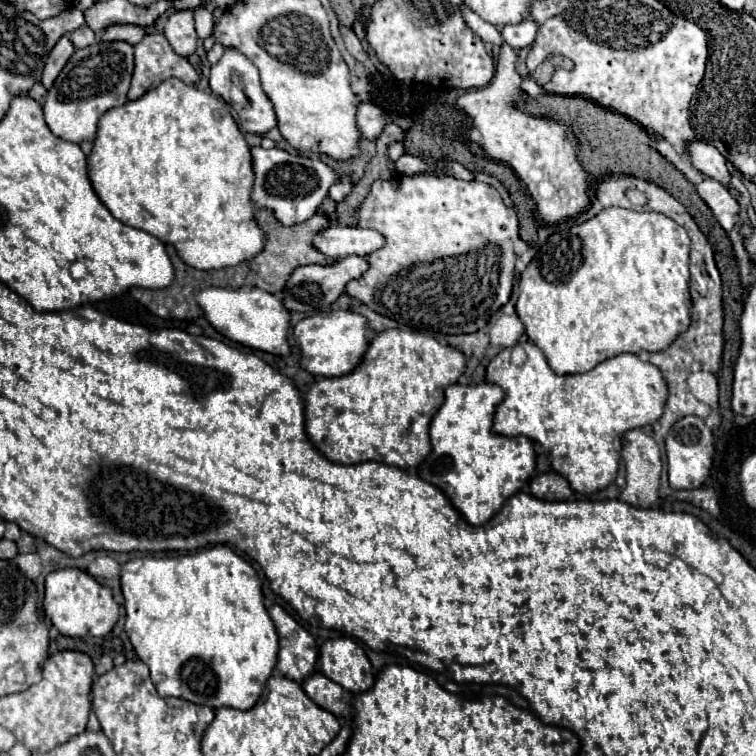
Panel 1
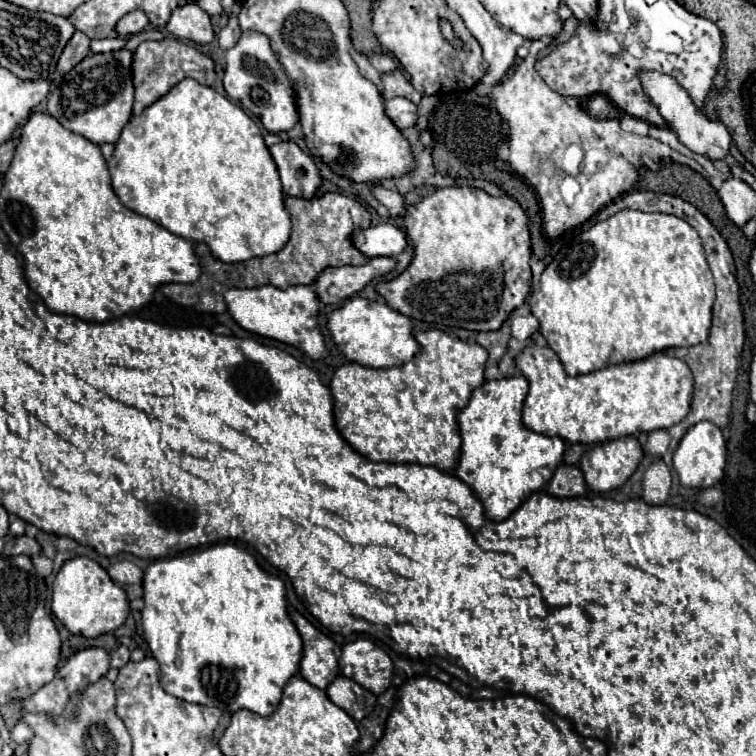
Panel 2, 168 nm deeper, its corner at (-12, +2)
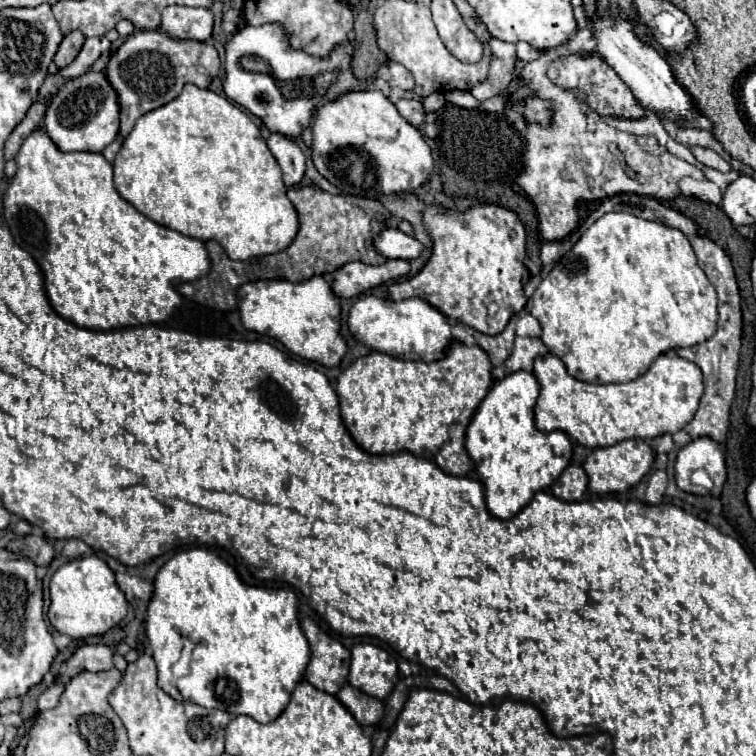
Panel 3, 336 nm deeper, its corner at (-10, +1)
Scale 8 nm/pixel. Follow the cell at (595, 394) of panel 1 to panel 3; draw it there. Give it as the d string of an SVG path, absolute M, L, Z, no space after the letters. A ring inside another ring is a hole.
M675 350L666 353L668 354L662 354L652 362L646 374L624 384L590 384L576 380L566 372L564 362L554 354L544 354L534 360L534 376L540 382L540 396L534 406L536 428L540 432L562 430L578 444L593 449L584 462L584 470L588 474L588 489L591 493L601 496L608 492L626 492L628 488L636 486L654 462L654 450L646 446L645 440L662 434L674 434L682 426L686 426L690 418L694 418L700 396L704 392L702 372L696 364L680 358Z

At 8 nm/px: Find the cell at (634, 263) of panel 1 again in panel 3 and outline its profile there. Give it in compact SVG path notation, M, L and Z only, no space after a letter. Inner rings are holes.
M610 212L604 214L600 220L596 220L584 234L582 238L572 246L570 252L566 252L556 266L544 276L544 280L540 282L540 286L536 288L532 294L532 305L530 314L538 318L540 326L542 326L542 342L546 344L546 348L556 354L564 364L570 376L582 380L582 382L596 382L596 384L610 384L610 382L630 382L638 376L642 376L650 364L654 362L656 356L668 352L668 350L676 350L682 346L696 346L706 342L714 332L716 332L716 322L718 322L718 312L716 312L716 290L714 286L708 282L704 270L698 266L696 254L690 246L690 240L684 236L684 232L680 232L678 228L666 226L662 222L652 222L652 220L644 220L638 218L634 214L628 212Z

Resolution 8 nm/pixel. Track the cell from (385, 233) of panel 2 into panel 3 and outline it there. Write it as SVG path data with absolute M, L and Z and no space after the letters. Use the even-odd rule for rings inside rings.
M386 228L374 238L374 248L384 258L412 260L422 252L422 244L398 228Z

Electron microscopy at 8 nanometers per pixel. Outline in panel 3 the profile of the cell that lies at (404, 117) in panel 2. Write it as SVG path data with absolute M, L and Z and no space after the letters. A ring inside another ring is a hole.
M400 100L400 102L396 102L396 108L398 108L398 112L400 112L400 116L404 118L404 120L408 120L412 126L420 126L422 122L424 122L424 118L426 118L426 112L424 112L424 108L422 108L422 104L420 102L416 102L416 100Z

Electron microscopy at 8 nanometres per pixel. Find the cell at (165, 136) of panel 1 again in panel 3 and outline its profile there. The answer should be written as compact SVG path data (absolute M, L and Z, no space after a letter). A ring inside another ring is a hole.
M186 84L178 98L140 116L132 132L124 138L112 168L118 194L140 214L184 236L204 242L216 240L232 260L276 254L298 232L298 216L286 198L280 166L260 136L260 128L244 110L212 90Z

